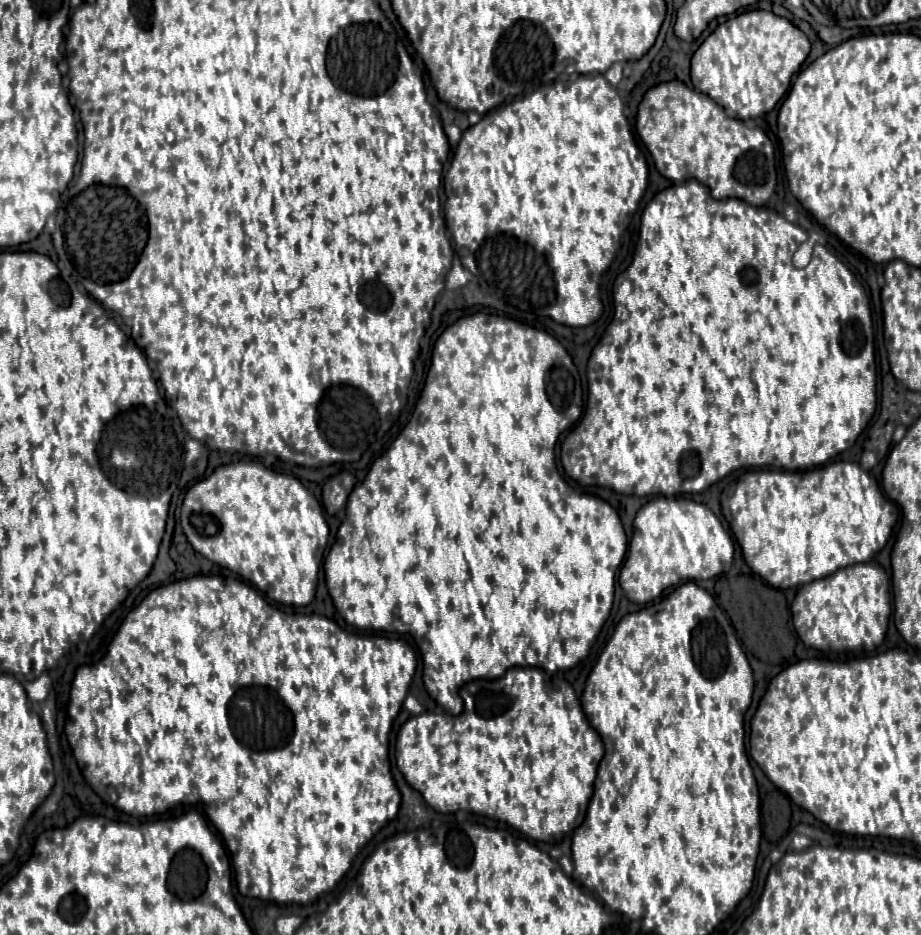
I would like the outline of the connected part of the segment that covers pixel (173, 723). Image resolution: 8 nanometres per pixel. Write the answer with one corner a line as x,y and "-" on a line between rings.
192,577
152,591
128,613
108,645
106,657
98,665
78,669
70,691
66,737
86,783
100,797
108,797
108,787
112,787
118,795
116,807
120,811
132,817
150,817
168,813
180,805
200,805
232,855
236,887
242,895
274,903
308,905
322,893
332,891
348,873
360,849
398,815
402,795
390,775
388,735
408,695
414,671
414,649
402,639
390,639
386,635
348,635
326,617
284,613
266,603
250,583
240,579

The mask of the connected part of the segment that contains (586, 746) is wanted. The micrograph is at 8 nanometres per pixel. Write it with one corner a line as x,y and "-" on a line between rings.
512,667
506,671
506,675
502,679
476,679
466,683
460,689
460,695
464,695
464,711
462,715
454,717
454,715
434,715
434,713
422,713
416,717
410,717
398,735
396,741
396,765
400,769
400,773
406,777
406,781
424,797
424,801
436,809
438,813
454,813
458,809
476,813
476,815
484,815
502,823
508,823
512,829
520,831
522,835
534,839
534,841
544,841
544,843
560,843
566,835
572,835
576,831
576,827
580,827
580,823
586,817
586,809
588,809
588,801
594,793
594,779
596,779
596,771
600,765
600,759
604,757
604,745
600,735
596,735
596,729
588,723
578,697
574,695
572,687
568,685
566,679
554,677
554,679
546,679
544,671
538,667

